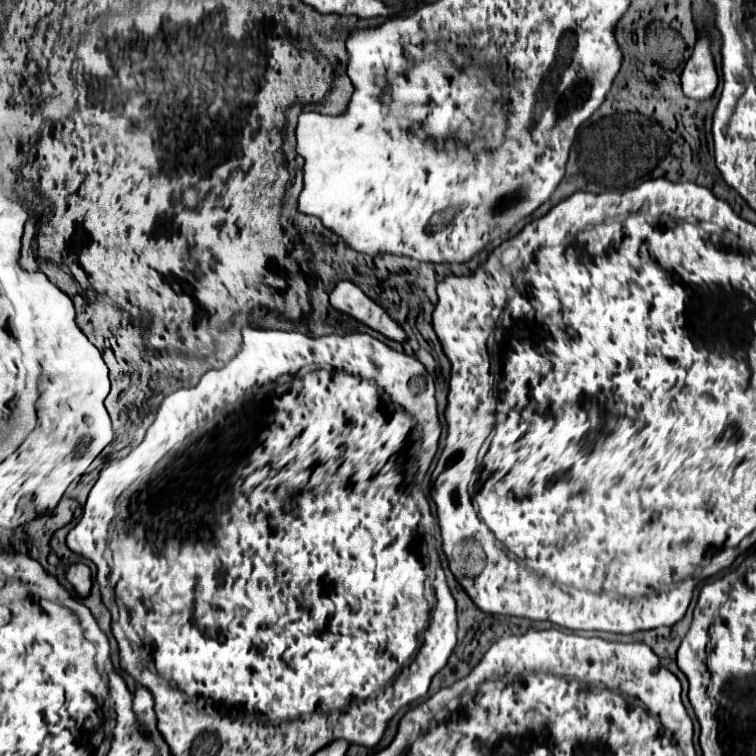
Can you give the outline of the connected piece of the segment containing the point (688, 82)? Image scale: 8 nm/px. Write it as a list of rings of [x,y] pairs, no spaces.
[[[697,40],[691,58],[681,72],[683,94],[695,102],[709,100],[717,88],[717,72],[707,40]]]

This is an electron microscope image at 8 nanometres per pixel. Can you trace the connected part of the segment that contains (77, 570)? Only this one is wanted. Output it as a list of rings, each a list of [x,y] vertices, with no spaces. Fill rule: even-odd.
[[[73,564],[73,566],[69,566],[65,576],[79,596],[85,598],[89,594],[89,590],[91,590],[91,570],[89,570],[89,566]]]

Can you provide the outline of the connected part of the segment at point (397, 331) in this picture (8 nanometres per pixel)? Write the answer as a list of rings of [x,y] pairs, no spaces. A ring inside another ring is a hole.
[[[337,282],[335,290],[329,296],[329,304],[335,310],[359,320],[361,324],[381,332],[383,336],[387,336],[391,340],[403,342],[407,338],[405,332],[401,330],[401,326],[395,320],[391,320],[379,304],[375,304],[371,298],[367,298],[361,292],[361,288],[357,288],[351,282]]]

